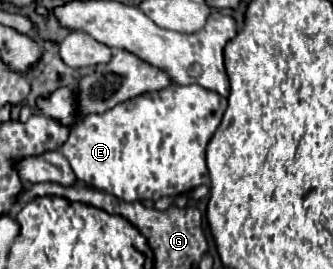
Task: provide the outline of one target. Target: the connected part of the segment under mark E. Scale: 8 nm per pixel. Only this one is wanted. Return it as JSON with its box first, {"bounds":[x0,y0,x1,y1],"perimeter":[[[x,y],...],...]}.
{"bounds":[38,82,226,202],"perimeter":[[[172,82],[164,90],[116,104],[104,114],[86,114],[80,124],[76,124],[78,96],[74,96],[74,90],[58,88],[50,98],[38,100],[38,108],[44,116],[58,120],[62,126],[72,126],[64,142],[64,156],[76,178],[126,202],[156,202],[162,196],[174,198],[202,184],[208,186],[206,146],[226,112],[226,104],[226,98],[198,84],[182,86]]]}

